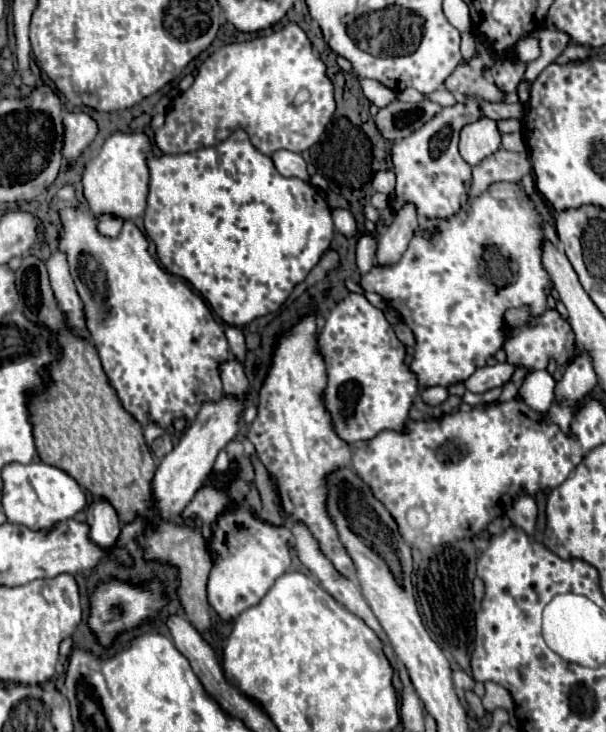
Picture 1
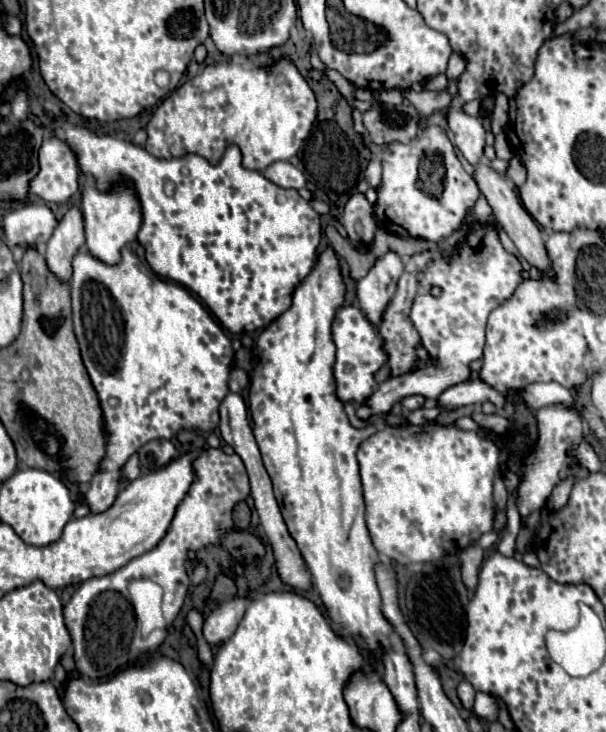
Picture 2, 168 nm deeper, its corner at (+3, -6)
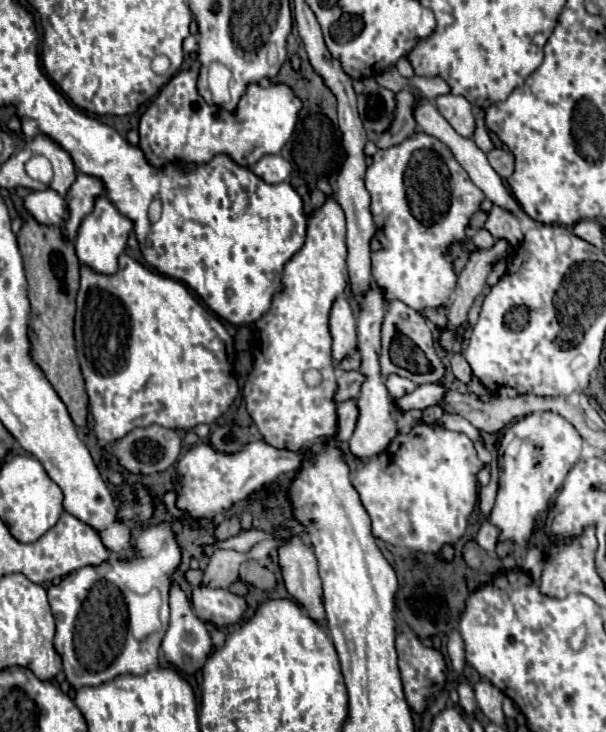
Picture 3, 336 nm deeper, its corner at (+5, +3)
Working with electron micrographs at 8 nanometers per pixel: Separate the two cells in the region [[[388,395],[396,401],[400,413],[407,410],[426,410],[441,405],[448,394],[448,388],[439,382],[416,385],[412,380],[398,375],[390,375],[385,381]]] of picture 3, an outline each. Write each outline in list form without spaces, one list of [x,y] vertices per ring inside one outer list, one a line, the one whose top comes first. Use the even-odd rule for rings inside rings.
[[[390,375],[385,381],[385,386],[387,388],[388,395],[393,400],[402,399],[404,395],[410,395],[410,392],[416,390],[417,385],[412,382],[412,380],[403,379],[403,377],[398,375]]]
[[[432,382],[422,385],[417,385],[414,392],[410,395],[402,396],[402,399],[395,400],[400,409],[400,413],[407,412],[407,410],[426,410],[436,405],[441,405],[442,400],[446,398],[448,388],[439,382]]]

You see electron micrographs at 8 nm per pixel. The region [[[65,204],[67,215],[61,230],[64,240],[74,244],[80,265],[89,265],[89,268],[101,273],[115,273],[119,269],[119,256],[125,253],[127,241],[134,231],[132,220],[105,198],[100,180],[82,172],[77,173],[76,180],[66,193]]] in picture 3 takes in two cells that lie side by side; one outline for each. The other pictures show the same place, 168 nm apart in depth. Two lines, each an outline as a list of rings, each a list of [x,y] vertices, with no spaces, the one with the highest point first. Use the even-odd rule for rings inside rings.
[[[82,172],[77,173],[76,180],[65,195],[67,215],[61,224],[61,230],[66,242],[76,241],[80,224],[93,209],[95,197],[103,195],[103,184],[100,180]]]
[[[105,195],[95,197],[93,209],[83,218],[76,241],[73,242],[80,265],[89,265],[89,268],[101,273],[115,273],[119,269],[119,256],[125,253],[133,231],[132,220],[121,214]]]

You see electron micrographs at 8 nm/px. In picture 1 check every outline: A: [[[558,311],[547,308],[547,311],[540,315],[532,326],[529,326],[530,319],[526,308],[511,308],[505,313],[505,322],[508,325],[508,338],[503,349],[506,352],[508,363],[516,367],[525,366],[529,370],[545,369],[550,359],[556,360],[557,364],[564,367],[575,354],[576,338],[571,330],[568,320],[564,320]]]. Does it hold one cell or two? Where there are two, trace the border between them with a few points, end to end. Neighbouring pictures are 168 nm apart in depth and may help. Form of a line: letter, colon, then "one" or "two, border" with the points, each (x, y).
A: one

